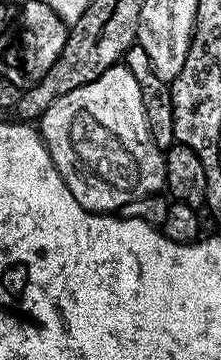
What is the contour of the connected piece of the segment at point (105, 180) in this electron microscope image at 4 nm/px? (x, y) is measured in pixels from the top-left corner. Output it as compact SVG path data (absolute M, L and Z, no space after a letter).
M125 63L113 65L68 95L60 95L40 118L42 141L68 191L89 212L103 215L166 189L166 159L152 139L140 83Z

